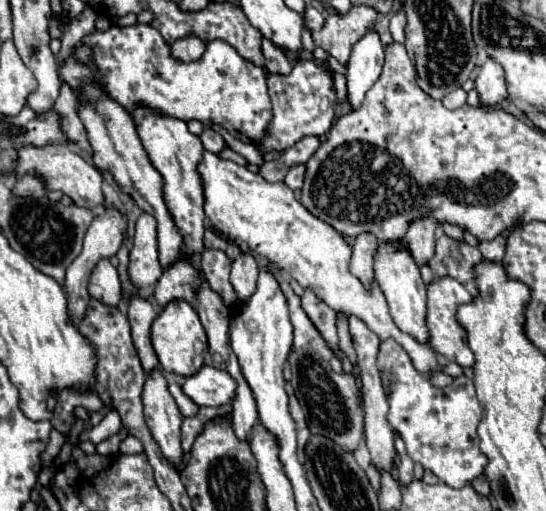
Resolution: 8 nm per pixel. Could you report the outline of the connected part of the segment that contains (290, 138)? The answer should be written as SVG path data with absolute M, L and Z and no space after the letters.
M298 61L290 75L268 75L268 93L272 99L274 119L268 129L268 137L260 141L256 147L262 153L272 149L288 149L302 137L320 137L326 135L332 127L334 119L334 101L336 95L332 91L332 75L316 61Z

